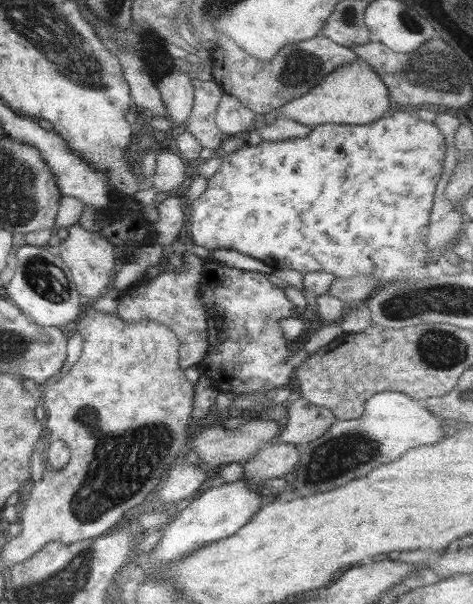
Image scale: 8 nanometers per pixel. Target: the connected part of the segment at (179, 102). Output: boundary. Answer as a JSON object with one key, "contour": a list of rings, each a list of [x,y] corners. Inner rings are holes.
{"contour":[[[173,67],[165,78],[157,80],[156,86],[167,110],[166,116],[178,125],[178,130],[186,130],[190,113],[193,112],[194,85],[186,73]]]}

